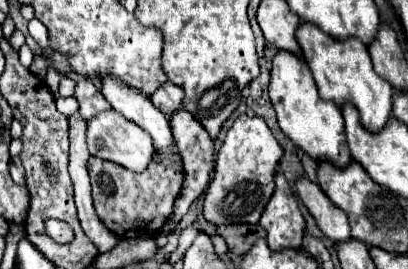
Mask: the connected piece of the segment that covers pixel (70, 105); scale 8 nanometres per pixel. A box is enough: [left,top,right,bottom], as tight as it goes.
[56,98,78,117]

